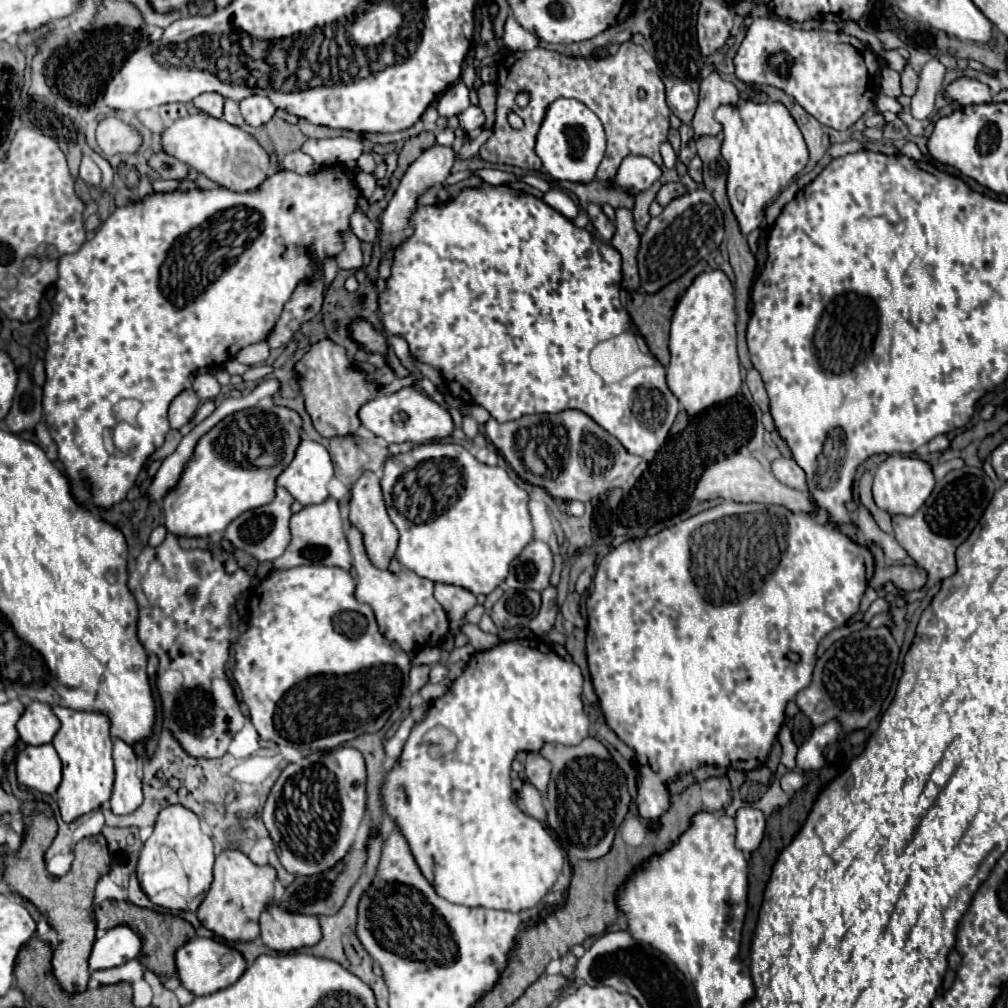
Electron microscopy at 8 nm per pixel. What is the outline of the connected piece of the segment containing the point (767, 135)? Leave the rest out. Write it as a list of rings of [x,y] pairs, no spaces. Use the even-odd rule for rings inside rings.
[[[745,100],[735,106],[723,104],[715,112],[715,120],[723,126],[725,134],[721,154],[729,164],[727,196],[741,232],[747,236],[759,228],[765,218],[765,208],[775,200],[775,196],[807,166],[809,152],[797,122],[781,102],[757,104]]]

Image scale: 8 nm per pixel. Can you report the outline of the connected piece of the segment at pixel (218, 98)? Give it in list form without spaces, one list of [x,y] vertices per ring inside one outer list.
[[[209,92],[209,94],[199,94],[195,100],[193,100],[193,106],[213,118],[221,118],[223,116],[223,96],[221,94],[215,94],[215,92]]]

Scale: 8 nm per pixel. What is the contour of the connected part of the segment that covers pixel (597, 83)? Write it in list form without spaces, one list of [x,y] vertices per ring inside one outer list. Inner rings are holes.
[[[623,42],[615,56],[607,58],[575,58],[563,56],[553,50],[533,48],[527,52],[511,52],[499,62],[497,70],[497,118],[493,136],[479,148],[479,154],[487,162],[511,164],[525,170],[541,170],[539,156],[535,154],[535,136],[547,106],[557,98],[577,98],[591,108],[603,122],[607,134],[607,152],[599,164],[597,178],[607,182],[615,176],[619,164],[627,156],[643,155],[658,166],[663,161],[660,155],[661,142],[669,132],[669,108],[665,102],[665,86],[657,74],[657,64],[651,54],[633,42]],[[519,92],[529,94],[529,104],[519,108],[515,96]],[[515,110],[525,120],[521,130],[515,130],[507,122],[507,112]]]

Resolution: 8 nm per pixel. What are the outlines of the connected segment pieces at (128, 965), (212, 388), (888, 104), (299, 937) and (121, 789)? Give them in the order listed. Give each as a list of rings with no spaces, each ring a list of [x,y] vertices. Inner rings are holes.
[[[131,960],[131,962],[125,962],[123,966],[115,966],[111,970],[95,970],[91,974],[91,978],[97,980],[99,984],[135,982],[135,980],[143,980],[143,972],[145,972],[145,968],[141,966],[141,962],[139,960]]]
[[[205,372],[205,374],[197,374],[197,376],[195,376],[195,380],[193,380],[193,390],[195,390],[195,394],[197,394],[201,400],[213,400],[213,398],[219,394],[221,386],[219,386],[219,382],[217,382],[217,378],[215,378],[213,374]]]
[[[877,94],[877,98],[875,98],[875,110],[877,110],[877,112],[891,110],[891,112],[899,114],[903,108],[901,108],[901,104],[899,104],[895,98],[889,98],[889,96],[885,96],[885,94]]]
[[[271,904],[259,918],[261,940],[275,952],[313,946],[321,938],[321,926],[315,916],[289,914],[279,904]]]
[[[115,738],[113,746],[115,762],[115,784],[111,792],[111,812],[113,814],[131,814],[143,802],[141,778],[137,776],[137,758],[129,744]]]

